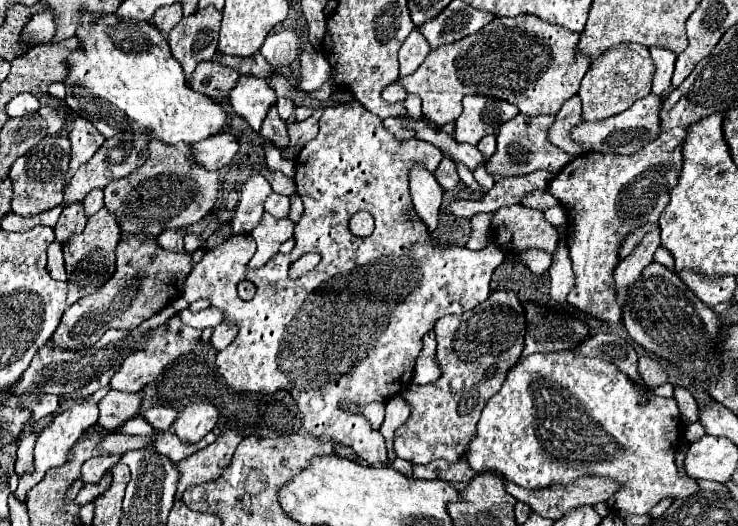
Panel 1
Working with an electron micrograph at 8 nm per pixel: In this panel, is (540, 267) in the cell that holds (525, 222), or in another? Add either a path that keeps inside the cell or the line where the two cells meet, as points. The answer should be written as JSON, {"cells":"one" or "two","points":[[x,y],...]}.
{"cells":"two","points":[[510,256],[511,254],[513,254],[513,252],[531,250],[531,248],[546,251],[546,253],[549,253],[552,256]]}

